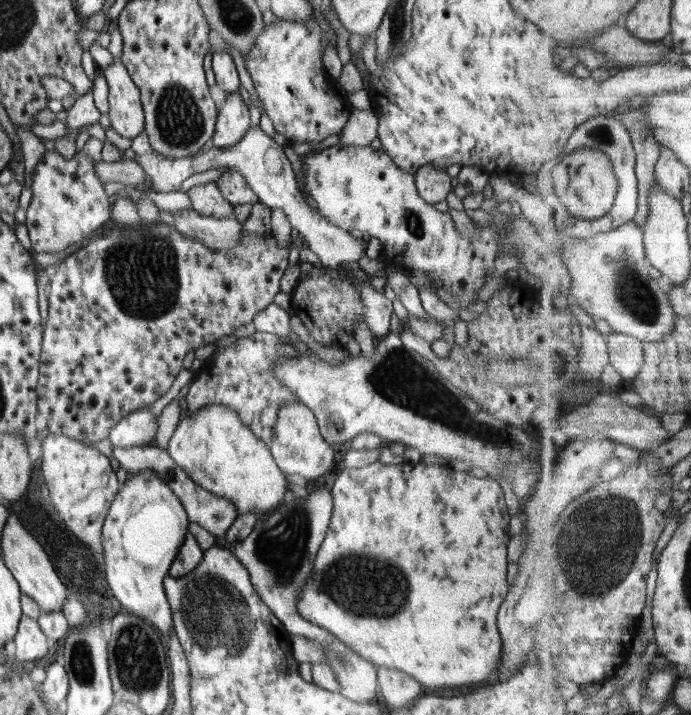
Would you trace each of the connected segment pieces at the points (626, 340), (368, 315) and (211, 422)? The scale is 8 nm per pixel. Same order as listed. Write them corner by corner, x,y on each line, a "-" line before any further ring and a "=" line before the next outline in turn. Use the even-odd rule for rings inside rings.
613,331
608,337
612,364
626,379
636,379
647,363
645,341
632,334
=
354,279
353,283
359,289
364,306
365,323
370,331
379,338
387,335
390,332
390,320
393,315
392,300
378,293
370,282
360,283
=
222,405
204,406
177,425
166,449
196,484
234,502
238,515
260,515
275,510
283,503
290,483
276,464
269,445
250,431
231,409

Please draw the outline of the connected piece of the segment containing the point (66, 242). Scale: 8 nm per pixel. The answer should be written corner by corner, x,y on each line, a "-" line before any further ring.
82,140
73,158
65,158
58,151
46,151
28,176
32,201
26,225
34,253
60,252
75,242
88,240
90,234
97,234
112,222
113,198
106,193
92,157
82,148

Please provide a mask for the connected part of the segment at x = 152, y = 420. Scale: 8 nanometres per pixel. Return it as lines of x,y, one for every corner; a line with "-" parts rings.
150,408
124,416
110,431
108,440
116,447
146,446
158,431
157,418

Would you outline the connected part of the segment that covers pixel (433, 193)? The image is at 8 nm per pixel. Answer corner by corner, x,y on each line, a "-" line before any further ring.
434,165
421,166
414,174
418,194
428,203
434,205
446,199
454,190
450,174
446,168

